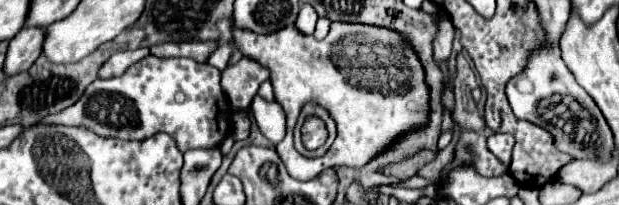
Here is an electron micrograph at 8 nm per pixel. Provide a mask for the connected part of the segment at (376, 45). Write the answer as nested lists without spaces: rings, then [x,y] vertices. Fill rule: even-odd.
[[[231,22],[231,34],[243,56],[257,60],[270,71],[269,80],[277,102],[287,114],[287,136],[283,144],[277,144],[277,152],[289,174],[297,180],[311,180],[325,168],[335,166],[363,168],[377,154],[389,150],[401,136],[429,124],[425,68],[411,42],[397,30],[371,24],[333,22],[327,38],[315,40],[311,34],[299,32],[295,24],[271,34],[257,34]],[[307,102],[325,108],[337,126],[337,137],[331,148],[325,156],[313,160],[301,156],[293,144],[295,122]]]

